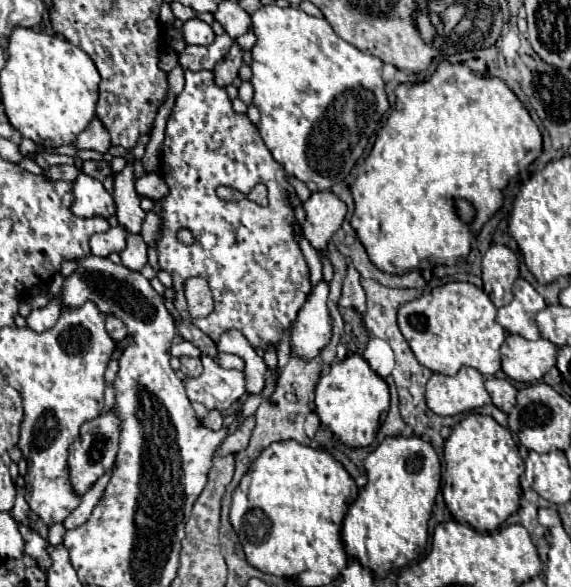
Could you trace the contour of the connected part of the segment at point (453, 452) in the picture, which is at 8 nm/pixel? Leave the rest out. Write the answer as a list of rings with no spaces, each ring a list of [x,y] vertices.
[[[469,414],[453,428],[445,442],[445,464],[441,490],[455,520],[467,522],[479,532],[493,532],[519,510],[519,478],[525,472],[525,464],[511,432],[491,416]]]

